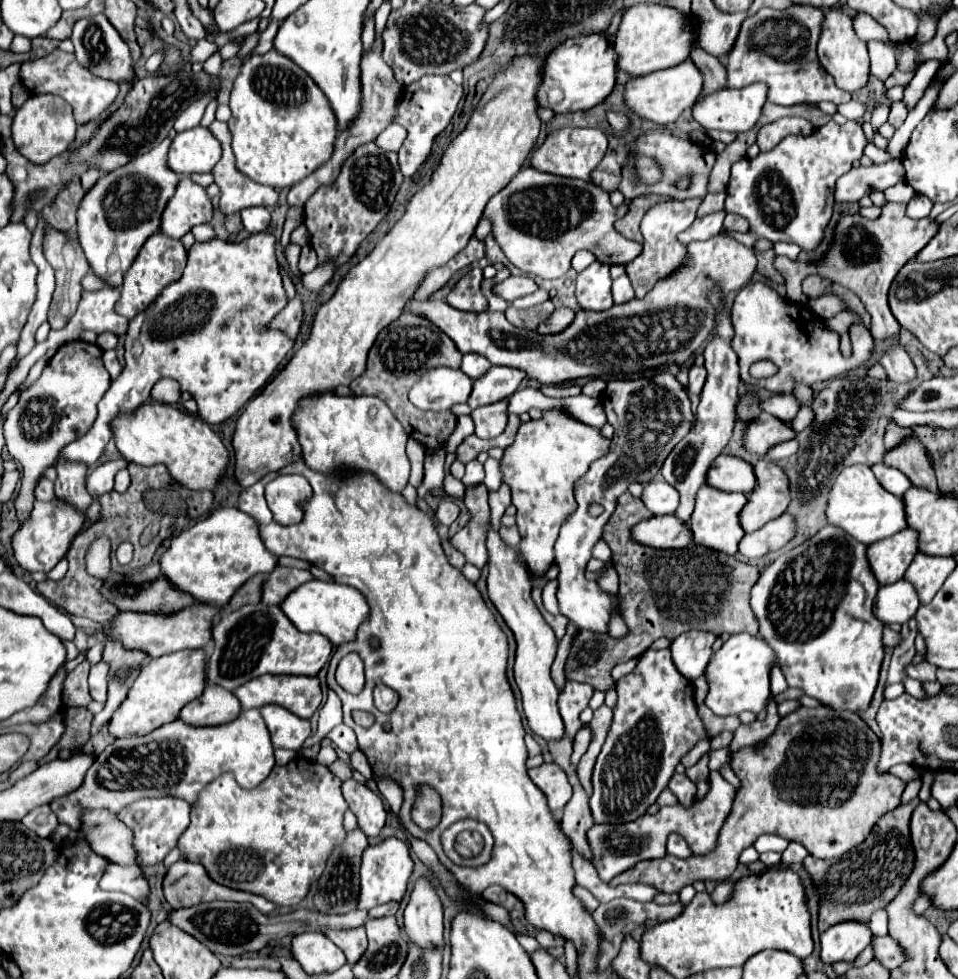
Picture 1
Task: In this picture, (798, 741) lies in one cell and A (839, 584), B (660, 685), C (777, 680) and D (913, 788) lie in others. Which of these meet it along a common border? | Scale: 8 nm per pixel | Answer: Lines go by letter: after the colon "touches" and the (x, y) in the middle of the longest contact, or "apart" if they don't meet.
A: touches (841, 709)
B: apart
C: apart
D: touches (902, 792)

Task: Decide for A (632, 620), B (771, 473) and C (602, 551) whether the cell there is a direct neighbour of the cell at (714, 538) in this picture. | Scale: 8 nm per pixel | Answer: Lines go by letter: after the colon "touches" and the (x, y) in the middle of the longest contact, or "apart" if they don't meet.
A: touches (712, 549)
B: touches (738, 515)
C: apart

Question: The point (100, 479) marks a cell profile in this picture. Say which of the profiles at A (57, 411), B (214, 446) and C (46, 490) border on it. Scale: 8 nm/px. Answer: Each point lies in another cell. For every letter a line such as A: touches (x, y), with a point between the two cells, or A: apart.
A: apart
B: touches (125, 457)
C: apart

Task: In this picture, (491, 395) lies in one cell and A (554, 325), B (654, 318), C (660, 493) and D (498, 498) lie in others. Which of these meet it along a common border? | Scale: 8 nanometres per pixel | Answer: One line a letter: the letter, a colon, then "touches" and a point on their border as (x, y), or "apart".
A: apart
B: touches (511, 366)
C: apart
D: apart

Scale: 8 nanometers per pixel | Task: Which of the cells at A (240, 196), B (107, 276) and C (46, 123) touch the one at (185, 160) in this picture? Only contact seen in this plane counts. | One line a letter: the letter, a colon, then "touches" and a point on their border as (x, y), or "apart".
A: touches (220, 147)
B: touches (166, 161)
C: apart

